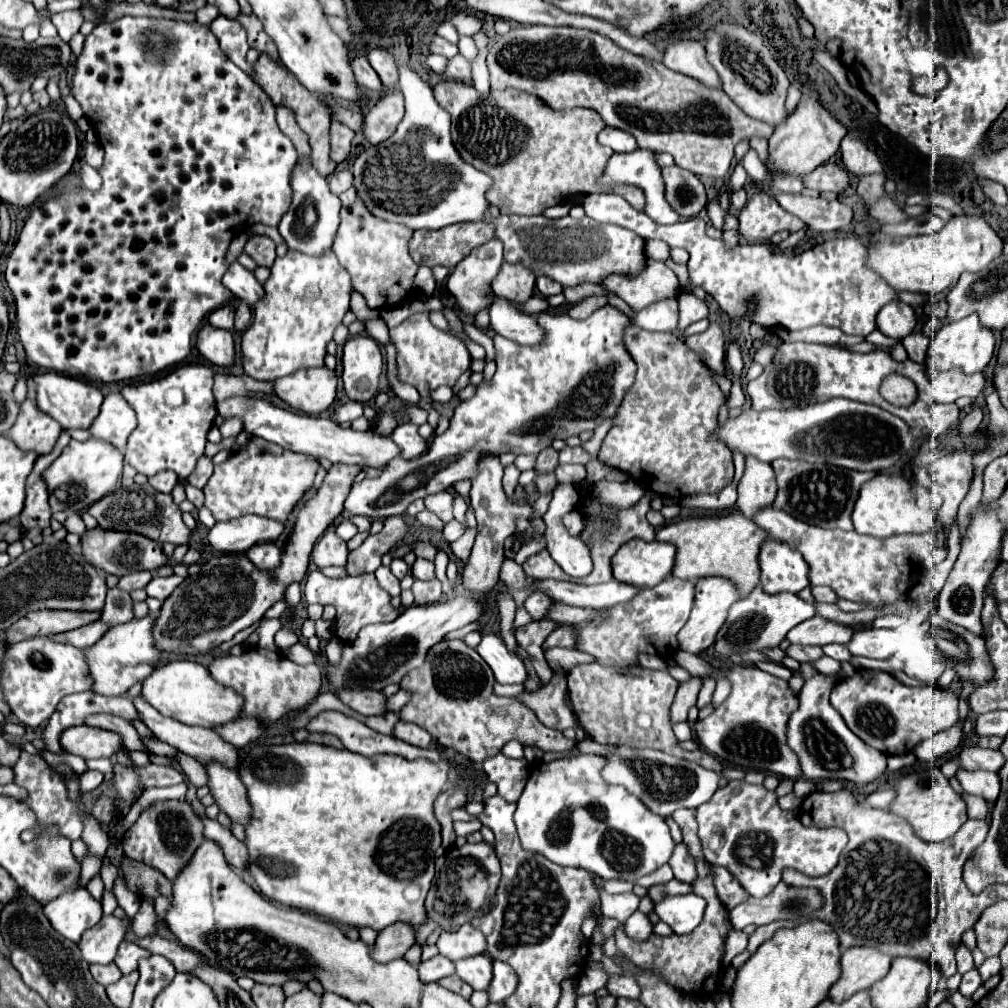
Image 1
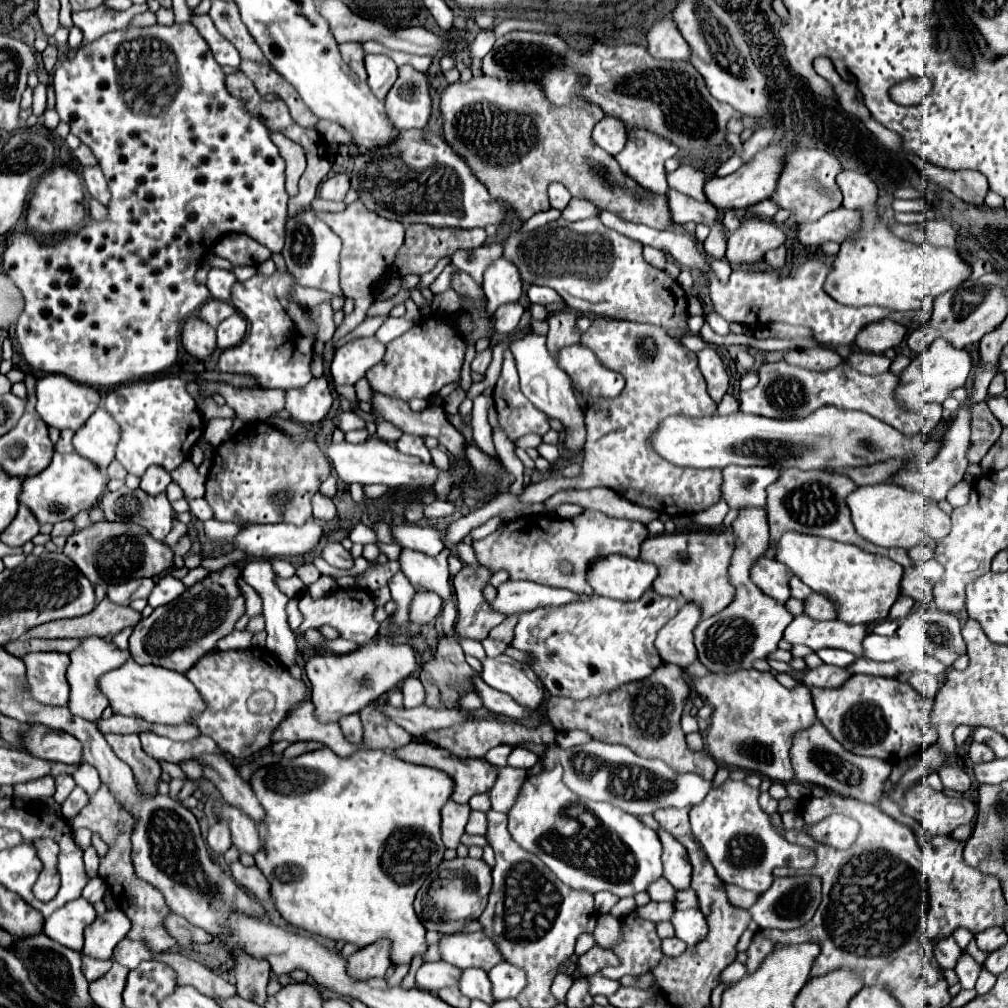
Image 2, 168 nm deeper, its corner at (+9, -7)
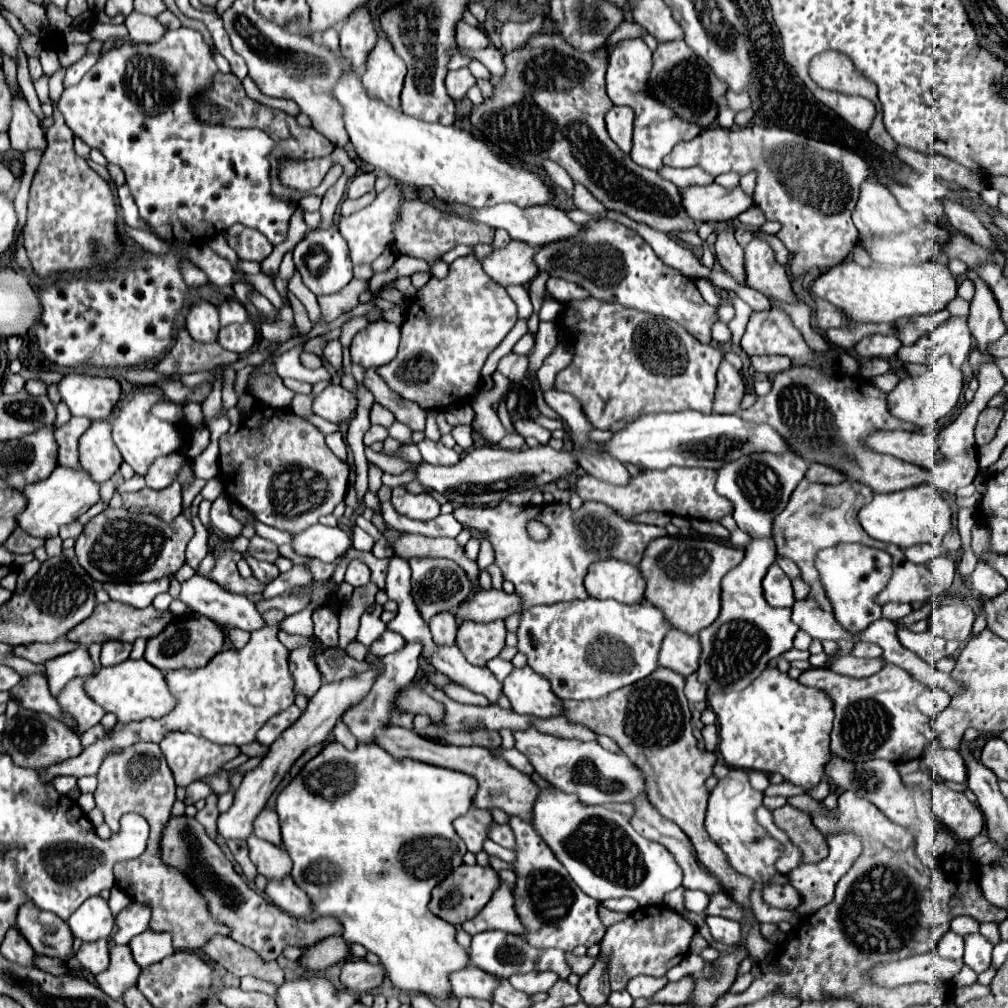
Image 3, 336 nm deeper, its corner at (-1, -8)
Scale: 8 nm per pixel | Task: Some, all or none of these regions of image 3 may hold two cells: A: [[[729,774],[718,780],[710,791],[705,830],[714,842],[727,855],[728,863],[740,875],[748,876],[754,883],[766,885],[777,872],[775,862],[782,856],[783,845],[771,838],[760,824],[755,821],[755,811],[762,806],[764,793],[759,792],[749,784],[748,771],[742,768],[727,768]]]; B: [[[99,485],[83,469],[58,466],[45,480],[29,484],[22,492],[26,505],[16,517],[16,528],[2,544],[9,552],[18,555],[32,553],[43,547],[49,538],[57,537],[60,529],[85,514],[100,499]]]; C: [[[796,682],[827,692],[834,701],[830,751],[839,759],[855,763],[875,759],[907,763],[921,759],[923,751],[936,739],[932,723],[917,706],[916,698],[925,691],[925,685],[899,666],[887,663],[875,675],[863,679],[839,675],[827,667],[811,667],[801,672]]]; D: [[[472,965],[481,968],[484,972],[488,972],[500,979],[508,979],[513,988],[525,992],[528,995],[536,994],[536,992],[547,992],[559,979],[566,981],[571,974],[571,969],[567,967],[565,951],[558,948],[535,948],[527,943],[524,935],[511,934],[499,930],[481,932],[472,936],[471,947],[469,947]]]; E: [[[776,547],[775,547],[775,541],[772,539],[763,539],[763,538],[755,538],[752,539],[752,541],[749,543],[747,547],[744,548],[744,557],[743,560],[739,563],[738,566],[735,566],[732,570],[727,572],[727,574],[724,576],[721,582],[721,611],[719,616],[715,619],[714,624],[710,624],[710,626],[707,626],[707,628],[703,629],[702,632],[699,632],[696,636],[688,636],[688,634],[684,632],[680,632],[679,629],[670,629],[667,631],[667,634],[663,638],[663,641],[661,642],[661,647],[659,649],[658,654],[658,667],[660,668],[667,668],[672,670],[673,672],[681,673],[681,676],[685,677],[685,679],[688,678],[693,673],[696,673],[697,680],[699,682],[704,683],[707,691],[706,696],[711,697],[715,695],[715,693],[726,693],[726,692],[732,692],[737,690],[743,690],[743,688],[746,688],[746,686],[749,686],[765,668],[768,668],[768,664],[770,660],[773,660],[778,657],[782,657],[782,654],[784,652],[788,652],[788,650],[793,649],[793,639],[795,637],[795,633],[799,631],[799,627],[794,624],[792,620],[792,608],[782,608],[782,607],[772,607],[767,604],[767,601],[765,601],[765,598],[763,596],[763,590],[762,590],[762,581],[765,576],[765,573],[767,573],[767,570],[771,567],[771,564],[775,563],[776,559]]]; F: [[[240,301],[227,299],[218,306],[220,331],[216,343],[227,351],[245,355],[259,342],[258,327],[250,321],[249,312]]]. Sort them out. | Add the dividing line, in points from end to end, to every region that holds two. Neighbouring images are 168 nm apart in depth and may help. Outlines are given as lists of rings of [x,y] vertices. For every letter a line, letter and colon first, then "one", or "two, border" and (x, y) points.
A: one
B: two, border (16, 527), (18, 526), (27, 533), (42, 537), (45, 540)
C: one
D: two, border (560, 978), (552, 970), (533, 970), (513, 973), (508, 979)
E: two, border (696, 637), (700, 647), (696, 672)
F: two, border (249, 321), (230, 323), (220, 327)

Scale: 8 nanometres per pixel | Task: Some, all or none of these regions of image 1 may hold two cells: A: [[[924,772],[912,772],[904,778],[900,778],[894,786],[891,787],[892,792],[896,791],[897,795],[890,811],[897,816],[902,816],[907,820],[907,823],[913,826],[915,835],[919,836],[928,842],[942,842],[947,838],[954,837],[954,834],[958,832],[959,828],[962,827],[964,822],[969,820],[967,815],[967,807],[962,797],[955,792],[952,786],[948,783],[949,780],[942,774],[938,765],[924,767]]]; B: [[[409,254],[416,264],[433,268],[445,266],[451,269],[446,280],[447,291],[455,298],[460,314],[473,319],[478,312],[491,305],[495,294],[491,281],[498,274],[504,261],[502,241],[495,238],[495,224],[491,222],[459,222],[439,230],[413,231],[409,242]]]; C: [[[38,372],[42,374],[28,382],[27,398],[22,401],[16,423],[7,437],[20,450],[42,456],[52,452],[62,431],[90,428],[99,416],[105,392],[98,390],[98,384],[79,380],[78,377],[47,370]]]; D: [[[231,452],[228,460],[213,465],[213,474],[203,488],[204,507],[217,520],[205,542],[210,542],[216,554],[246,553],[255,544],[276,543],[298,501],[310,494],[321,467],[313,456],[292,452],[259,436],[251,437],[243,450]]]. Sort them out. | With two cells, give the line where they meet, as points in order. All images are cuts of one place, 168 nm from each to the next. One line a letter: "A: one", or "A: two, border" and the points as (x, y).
A: one
B: two, border (494, 238), (492, 237), (474, 247), (451, 269)
C: two, border (31, 381), (35, 385), (34, 398), (36, 404), (63, 430)
D: two, border (217, 521), (232, 519), (241, 515), (257, 514), (278, 519), (283, 523)

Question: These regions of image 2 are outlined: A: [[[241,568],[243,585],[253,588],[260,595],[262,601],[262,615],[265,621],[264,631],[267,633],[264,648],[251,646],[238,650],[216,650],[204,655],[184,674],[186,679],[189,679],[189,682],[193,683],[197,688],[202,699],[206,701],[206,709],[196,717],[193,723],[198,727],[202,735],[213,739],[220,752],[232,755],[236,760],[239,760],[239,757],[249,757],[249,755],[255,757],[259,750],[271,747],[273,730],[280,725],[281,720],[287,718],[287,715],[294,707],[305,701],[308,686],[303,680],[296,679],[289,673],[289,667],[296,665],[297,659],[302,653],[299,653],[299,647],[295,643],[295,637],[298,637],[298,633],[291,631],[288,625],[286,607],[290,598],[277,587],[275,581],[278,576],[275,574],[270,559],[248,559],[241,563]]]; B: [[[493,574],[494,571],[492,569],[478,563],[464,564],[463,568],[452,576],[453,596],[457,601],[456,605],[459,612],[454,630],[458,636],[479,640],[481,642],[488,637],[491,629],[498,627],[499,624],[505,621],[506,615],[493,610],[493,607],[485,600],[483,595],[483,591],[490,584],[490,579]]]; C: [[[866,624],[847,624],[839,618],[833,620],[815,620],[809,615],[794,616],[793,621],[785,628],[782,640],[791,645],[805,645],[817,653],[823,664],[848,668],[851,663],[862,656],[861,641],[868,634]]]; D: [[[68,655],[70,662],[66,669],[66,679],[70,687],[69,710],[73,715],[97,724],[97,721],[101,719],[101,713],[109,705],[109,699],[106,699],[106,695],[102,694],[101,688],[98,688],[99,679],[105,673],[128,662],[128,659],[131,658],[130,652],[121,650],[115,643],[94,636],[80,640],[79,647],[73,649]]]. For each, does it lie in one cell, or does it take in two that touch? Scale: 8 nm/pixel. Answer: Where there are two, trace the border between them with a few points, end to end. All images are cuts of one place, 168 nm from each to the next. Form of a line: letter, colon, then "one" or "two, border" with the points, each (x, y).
A: two, border (264, 648), (276, 658), (288, 668)
B: one
C: two, border (813, 651), (823, 647), (843, 648), (858, 657)
D: one

